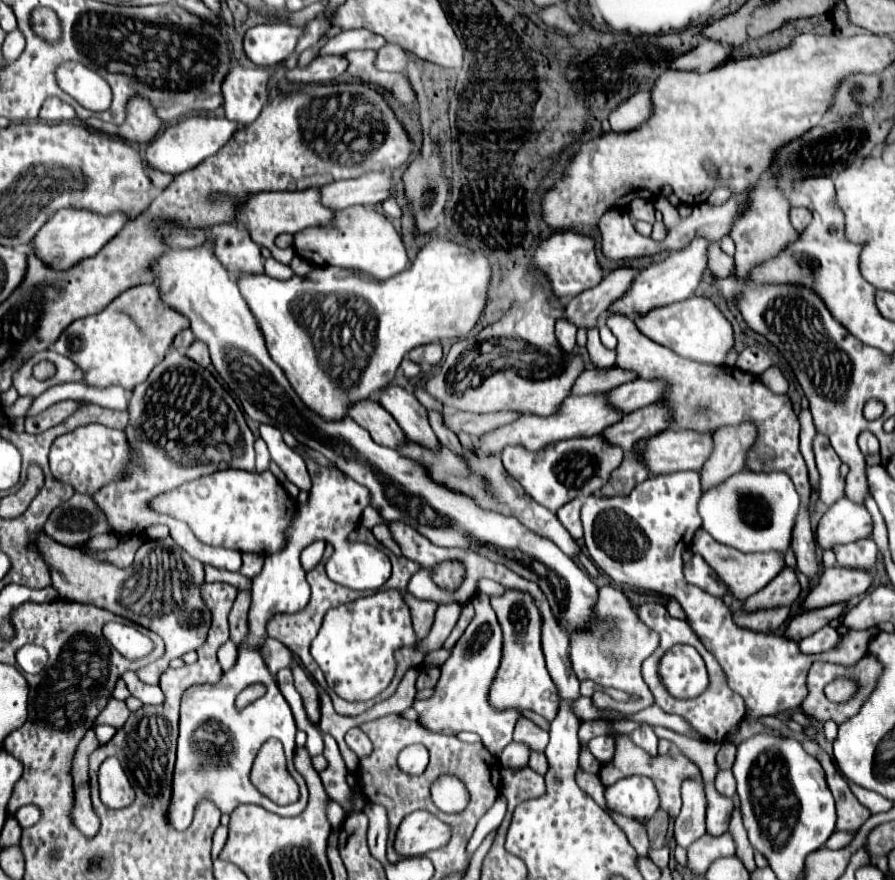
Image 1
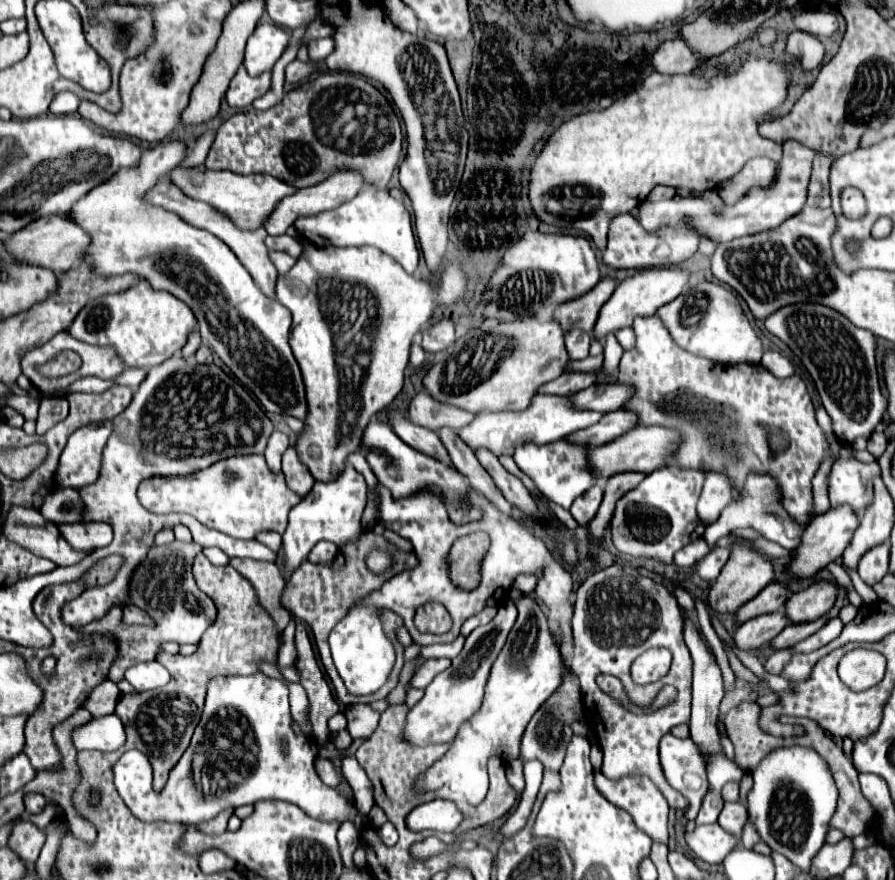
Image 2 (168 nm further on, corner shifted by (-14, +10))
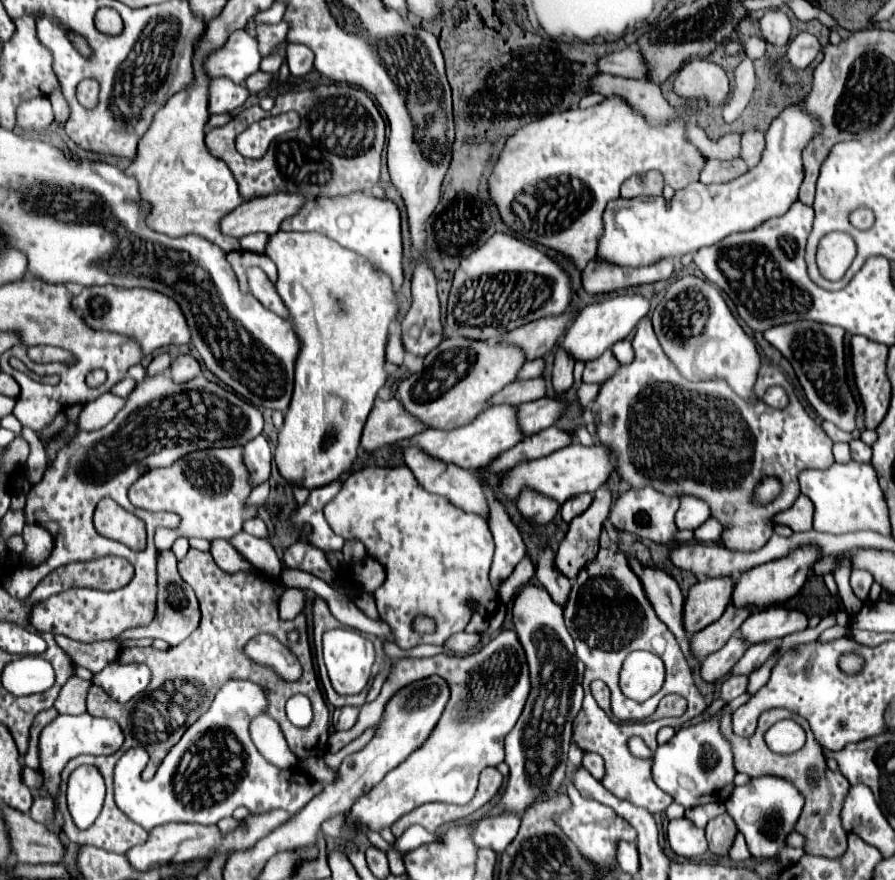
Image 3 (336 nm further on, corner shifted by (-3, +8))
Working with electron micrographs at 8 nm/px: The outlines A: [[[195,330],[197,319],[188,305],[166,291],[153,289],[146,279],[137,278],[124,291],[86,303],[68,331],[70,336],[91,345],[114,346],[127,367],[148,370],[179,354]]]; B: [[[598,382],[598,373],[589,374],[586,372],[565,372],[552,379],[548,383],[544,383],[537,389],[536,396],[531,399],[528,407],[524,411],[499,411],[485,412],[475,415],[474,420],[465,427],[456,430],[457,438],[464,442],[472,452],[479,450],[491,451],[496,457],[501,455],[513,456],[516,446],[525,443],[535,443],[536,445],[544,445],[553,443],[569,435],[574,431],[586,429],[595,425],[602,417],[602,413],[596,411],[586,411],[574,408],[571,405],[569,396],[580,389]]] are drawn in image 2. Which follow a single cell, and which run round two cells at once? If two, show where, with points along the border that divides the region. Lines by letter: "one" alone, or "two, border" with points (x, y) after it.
A: one
B: two, border (537, 394), (556, 394), (568, 398)

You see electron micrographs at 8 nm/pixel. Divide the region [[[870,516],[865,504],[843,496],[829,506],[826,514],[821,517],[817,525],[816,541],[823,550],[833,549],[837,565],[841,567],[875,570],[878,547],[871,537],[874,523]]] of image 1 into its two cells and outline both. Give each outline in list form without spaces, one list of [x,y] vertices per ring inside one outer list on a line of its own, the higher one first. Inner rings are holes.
[[[843,496],[829,506],[821,517],[816,541],[823,550],[828,550],[835,544],[849,544],[870,537],[874,529],[870,516],[865,504]]]
[[[870,536],[851,541],[849,544],[835,544],[832,549],[836,554],[837,565],[841,567],[875,570],[878,555],[876,546]]]

